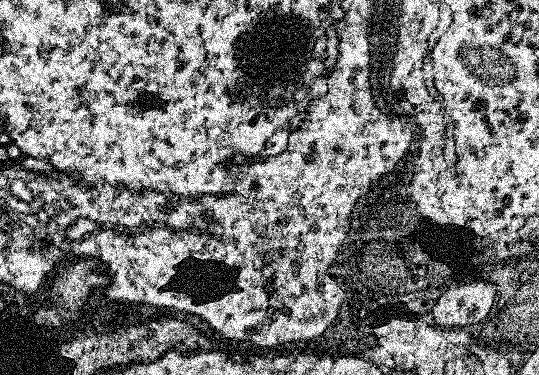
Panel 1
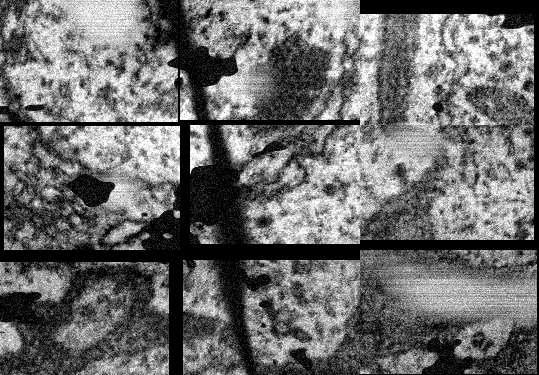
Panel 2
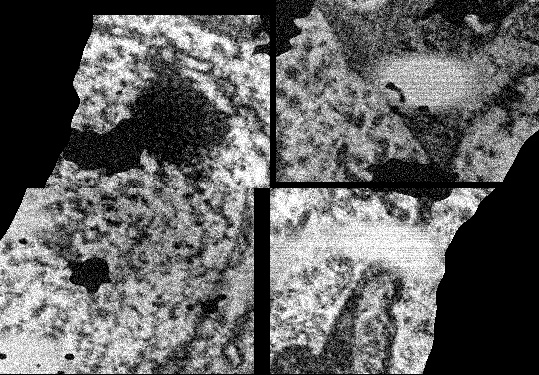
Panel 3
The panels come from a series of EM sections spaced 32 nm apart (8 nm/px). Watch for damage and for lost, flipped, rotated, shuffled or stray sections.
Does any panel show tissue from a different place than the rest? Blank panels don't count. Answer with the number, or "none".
none

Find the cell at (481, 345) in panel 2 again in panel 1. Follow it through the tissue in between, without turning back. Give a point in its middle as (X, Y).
(466, 305)

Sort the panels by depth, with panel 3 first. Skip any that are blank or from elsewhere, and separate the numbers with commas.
3, 1, 2

